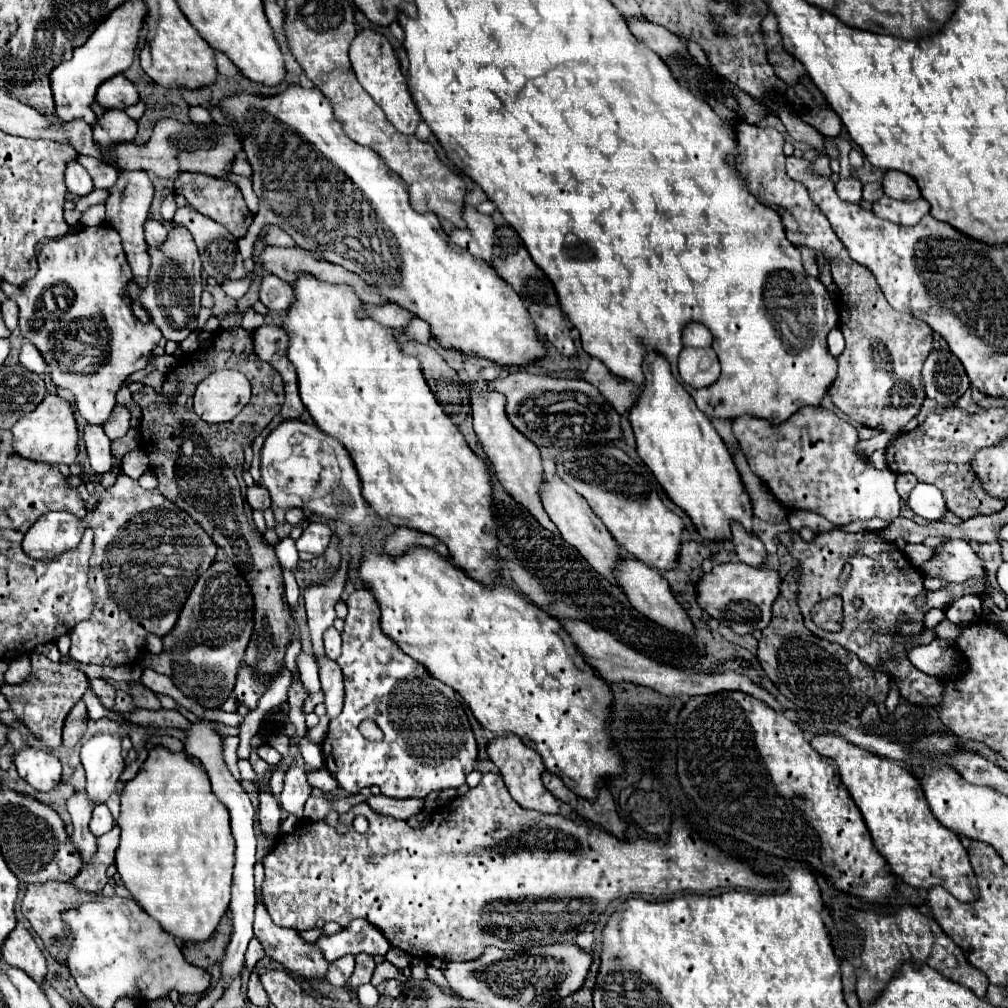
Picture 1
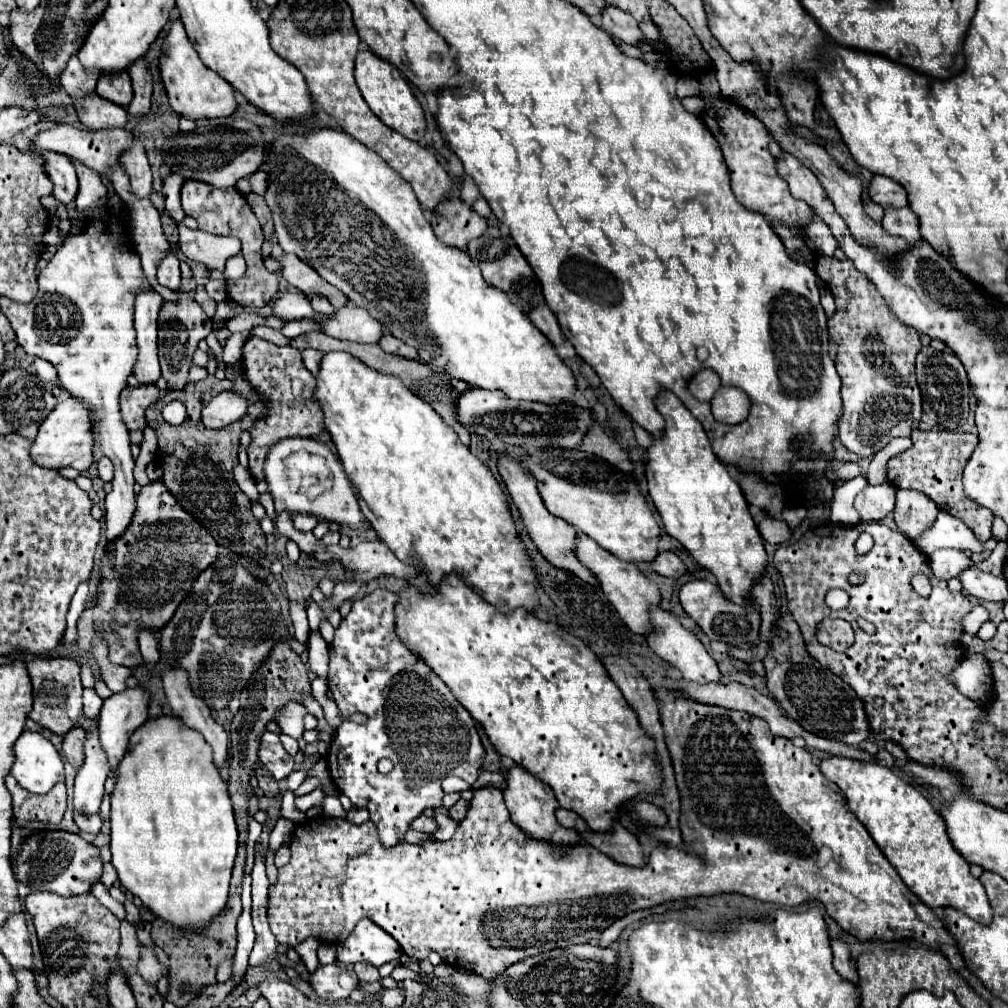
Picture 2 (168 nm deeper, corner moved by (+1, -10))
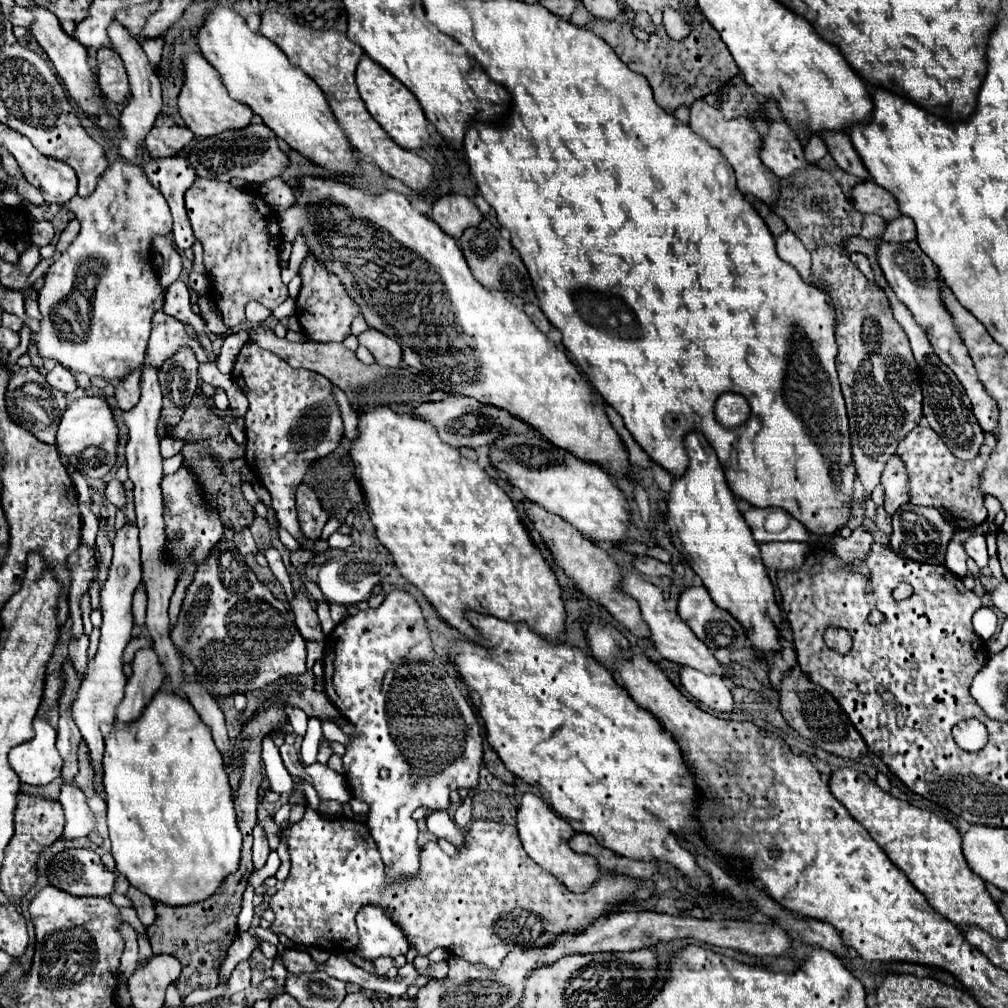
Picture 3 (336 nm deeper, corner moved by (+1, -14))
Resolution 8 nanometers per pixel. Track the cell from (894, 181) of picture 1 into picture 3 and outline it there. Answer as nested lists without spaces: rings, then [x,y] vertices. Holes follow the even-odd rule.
[[[859,182],[851,190],[851,202],[861,214],[879,214],[885,220],[901,216],[895,198],[875,182]]]

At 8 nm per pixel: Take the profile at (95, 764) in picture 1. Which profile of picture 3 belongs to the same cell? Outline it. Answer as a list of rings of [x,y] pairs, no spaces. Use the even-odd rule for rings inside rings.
[[[153,648],[137,650],[131,666],[133,674],[127,680],[125,698],[117,708],[117,720],[121,722],[135,720],[165,680],[165,672],[161,672],[161,660],[157,660]]]

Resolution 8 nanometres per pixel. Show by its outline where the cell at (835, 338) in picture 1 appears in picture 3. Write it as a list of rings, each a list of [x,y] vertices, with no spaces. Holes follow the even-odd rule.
[[[785,230],[777,240],[777,256],[789,264],[793,264],[797,268],[797,272],[801,274],[801,278],[809,284],[809,276],[811,276],[811,256],[805,250],[805,246],[801,244],[801,240],[797,240],[797,236],[793,236],[789,230]]]

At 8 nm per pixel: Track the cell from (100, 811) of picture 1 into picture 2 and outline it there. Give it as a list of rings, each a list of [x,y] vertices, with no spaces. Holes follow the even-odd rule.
[[[75,814],[75,822],[77,822],[79,830],[89,832],[89,834],[97,834],[101,830],[101,820],[97,816],[81,816],[81,814]]]

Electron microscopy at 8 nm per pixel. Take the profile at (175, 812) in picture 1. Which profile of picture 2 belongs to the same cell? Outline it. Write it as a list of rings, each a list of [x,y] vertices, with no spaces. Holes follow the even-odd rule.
[[[169,716],[149,720],[131,736],[111,794],[111,864],[119,874],[119,882],[123,890],[135,894],[143,906],[177,930],[201,930],[213,922],[213,916],[219,916],[227,904],[237,854],[237,824],[227,784],[213,766],[211,754],[205,738],[185,728],[181,720]]]

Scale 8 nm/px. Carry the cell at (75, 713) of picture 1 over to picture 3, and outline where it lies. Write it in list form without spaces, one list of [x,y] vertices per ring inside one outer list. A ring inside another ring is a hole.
[[[85,742],[79,744],[79,774],[75,778],[75,784],[83,790],[83,794],[87,798],[95,796],[95,790],[93,790],[93,768],[89,764],[89,748],[87,748]]]

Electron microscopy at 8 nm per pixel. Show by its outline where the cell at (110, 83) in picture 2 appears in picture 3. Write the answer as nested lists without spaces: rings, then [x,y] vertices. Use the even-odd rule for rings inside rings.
[[[101,48],[101,52],[97,52],[97,64],[103,94],[113,102],[125,102],[129,96],[129,82],[119,54],[109,48]]]

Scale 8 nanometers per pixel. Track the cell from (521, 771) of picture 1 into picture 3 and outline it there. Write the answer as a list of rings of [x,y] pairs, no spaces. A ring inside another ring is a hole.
[[[525,794],[517,812],[517,830],[519,838],[523,842],[525,852],[549,874],[553,874],[561,884],[565,884],[571,892],[585,892],[591,888],[591,884],[597,882],[601,868],[597,866],[597,860],[593,856],[581,856],[575,854],[569,848],[571,836],[575,836],[575,830],[569,826],[567,820],[555,814],[555,810],[543,802],[543,798]]]

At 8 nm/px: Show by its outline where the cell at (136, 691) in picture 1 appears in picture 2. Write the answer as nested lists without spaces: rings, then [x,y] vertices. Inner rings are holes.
[[[97,638],[97,644],[95,644],[95,658],[97,662],[101,664],[101,676],[105,680],[105,684],[109,686],[111,692],[121,692],[121,690],[127,690],[127,678],[131,676],[131,670],[125,668],[125,666],[113,666],[109,660],[107,660],[107,648],[103,646],[103,642]]]

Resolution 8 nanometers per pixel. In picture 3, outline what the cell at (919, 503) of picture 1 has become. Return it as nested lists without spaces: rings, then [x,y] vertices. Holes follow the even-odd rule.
[[[971,536],[965,542],[965,552],[977,562],[979,568],[985,568],[989,562],[989,554],[987,554],[987,546],[985,546],[985,538],[983,536]]]

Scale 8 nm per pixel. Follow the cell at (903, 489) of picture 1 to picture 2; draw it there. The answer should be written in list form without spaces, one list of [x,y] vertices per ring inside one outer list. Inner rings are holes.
[[[897,490],[895,522],[907,538],[917,538],[937,516],[939,508],[931,498],[917,490]]]

